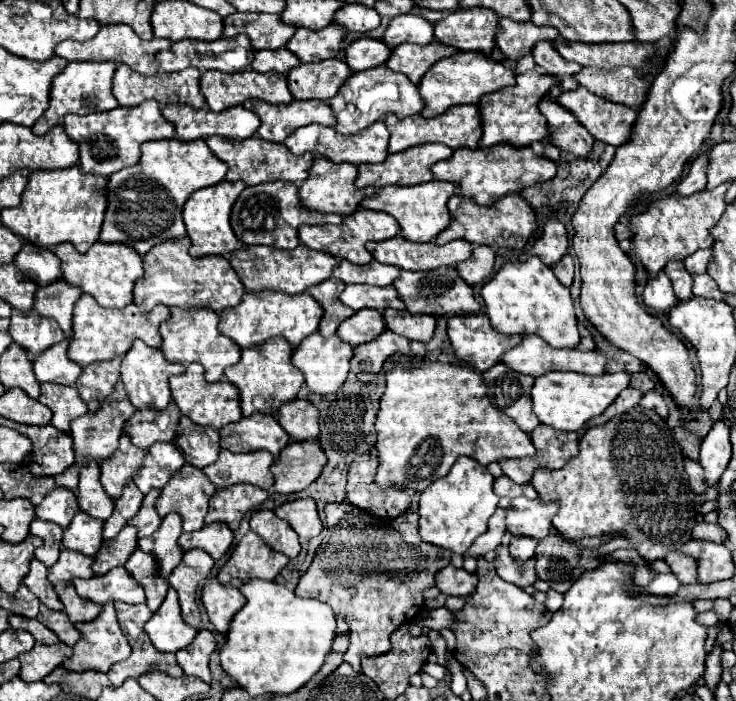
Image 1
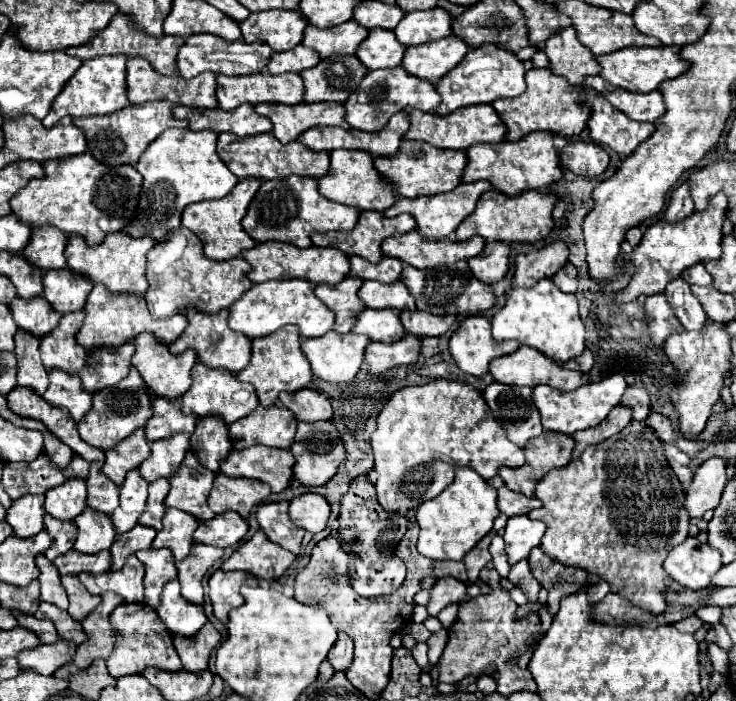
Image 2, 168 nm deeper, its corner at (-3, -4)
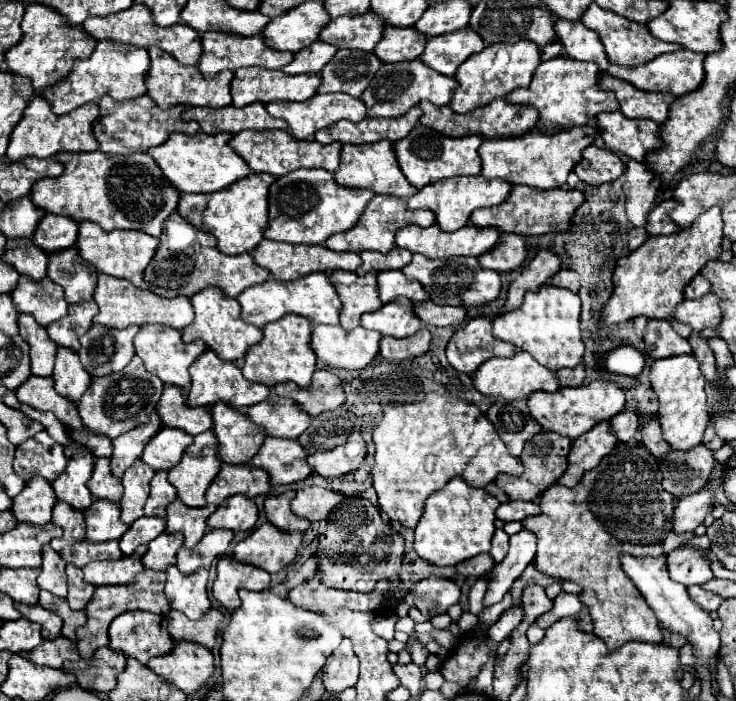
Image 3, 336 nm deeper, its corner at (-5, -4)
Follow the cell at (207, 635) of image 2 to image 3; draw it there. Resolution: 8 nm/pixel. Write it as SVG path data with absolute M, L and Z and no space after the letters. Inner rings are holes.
M214 608L210 612L206 612L206 616L202 616L200 620L190 620L182 612L172 610L168 614L168 632L176 642L188 640L188 642L198 642L208 648L214 648L216 630L218 630L222 618L224 618L222 612L218 612Z

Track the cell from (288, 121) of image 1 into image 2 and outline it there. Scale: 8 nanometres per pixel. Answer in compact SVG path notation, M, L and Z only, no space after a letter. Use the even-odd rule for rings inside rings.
M272 104L272 110L268 118L274 124L274 138L282 144L294 142L302 132L314 126L338 126L338 128L350 128L344 120L344 108L342 104L296 104L296 106L284 106L284 104Z

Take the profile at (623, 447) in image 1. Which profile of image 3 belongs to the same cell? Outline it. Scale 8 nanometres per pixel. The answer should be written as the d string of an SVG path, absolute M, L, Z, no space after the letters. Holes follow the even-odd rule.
M616 444L600 466L584 474L576 488L550 486L542 494L540 516L522 522L538 538L534 566L550 578L582 586L580 600L590 610L594 634L606 642L608 650L632 640L664 642L652 608L620 568L618 558L622 552L634 556L662 554L660 544L670 532L672 502L674 498L660 488L660 470L654 456L642 444Z

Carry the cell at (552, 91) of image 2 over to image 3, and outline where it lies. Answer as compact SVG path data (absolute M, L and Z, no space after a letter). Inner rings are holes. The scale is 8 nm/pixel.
M558 56L558 58L542 62L534 72L532 84L528 88L518 88L518 90L510 92L506 96L506 100L514 102L514 104L530 104L530 106L538 108L538 112L540 112L538 124L544 126L548 132L552 132L558 126L562 126L562 128L584 126L584 124L588 124L590 116L594 118L600 112L618 110L618 100L612 92L606 92L606 98L602 102L590 102L584 96L584 90L588 90L590 86L598 86L600 76L602 76L602 72L600 72L598 64L578 62L568 56Z

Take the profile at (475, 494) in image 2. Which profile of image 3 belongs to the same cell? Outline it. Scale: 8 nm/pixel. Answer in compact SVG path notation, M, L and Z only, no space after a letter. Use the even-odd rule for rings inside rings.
M454 478L450 484L446 484L444 488L436 490L428 496L426 512L414 530L414 552L422 560L428 560L430 564L436 564L436 566L456 566L462 560L474 558L482 552L490 552L490 540L496 530L494 528L494 520L496 520L494 512L498 506L500 506L500 502L494 496L490 496L486 490L472 488L462 478Z

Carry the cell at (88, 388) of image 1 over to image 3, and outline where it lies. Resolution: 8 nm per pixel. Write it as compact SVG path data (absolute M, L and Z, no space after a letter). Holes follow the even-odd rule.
M92 324L86 334L80 336L80 362L90 376L106 376L110 372L120 372L134 356L134 336L140 326L128 326L122 330L104 328L102 324Z

